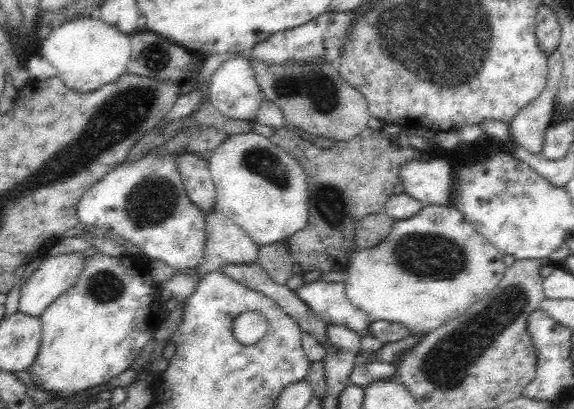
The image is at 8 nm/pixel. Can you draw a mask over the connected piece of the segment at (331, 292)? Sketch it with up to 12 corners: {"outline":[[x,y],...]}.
{"outline":[[342,280],[293,290],[327,324],[369,336],[371,318],[350,303]]}

